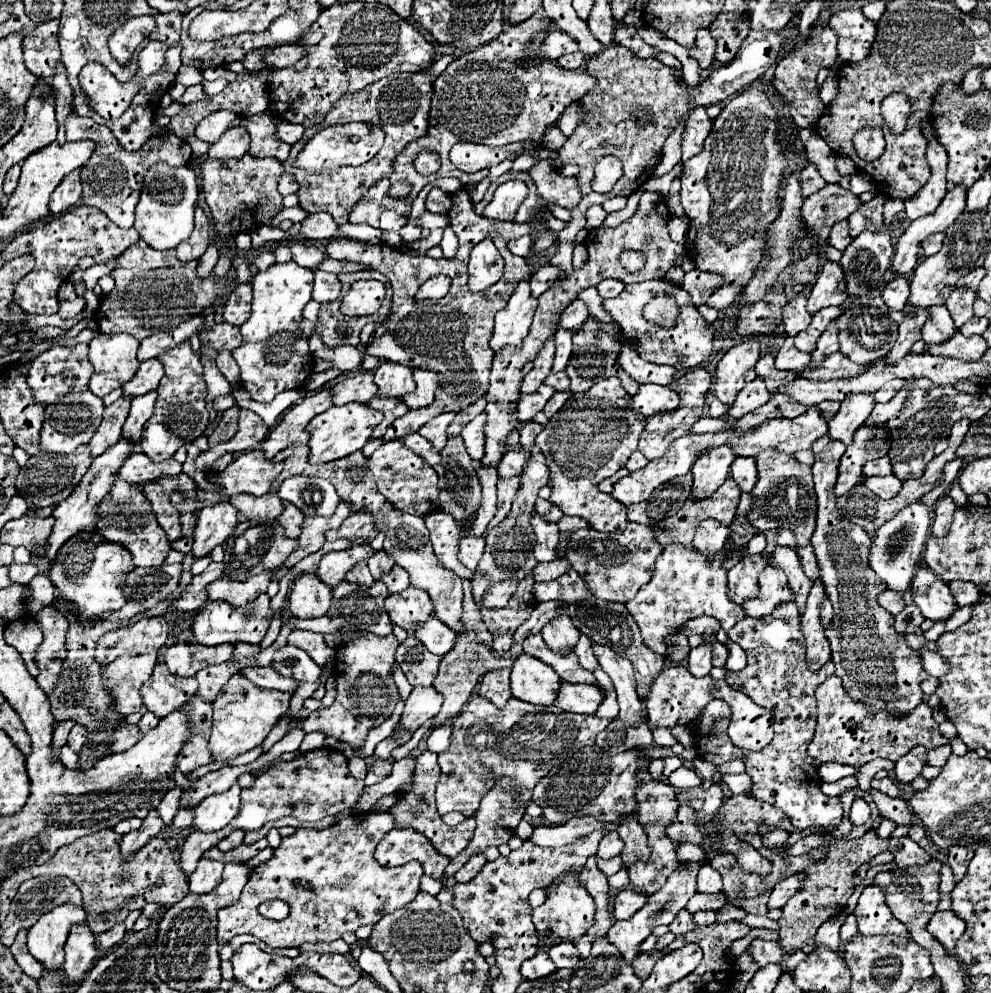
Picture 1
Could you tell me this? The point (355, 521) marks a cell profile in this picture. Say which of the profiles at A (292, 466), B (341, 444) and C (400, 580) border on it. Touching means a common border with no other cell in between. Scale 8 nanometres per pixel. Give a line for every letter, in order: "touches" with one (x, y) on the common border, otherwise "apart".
A: touches (371, 517)
B: apart
C: apart

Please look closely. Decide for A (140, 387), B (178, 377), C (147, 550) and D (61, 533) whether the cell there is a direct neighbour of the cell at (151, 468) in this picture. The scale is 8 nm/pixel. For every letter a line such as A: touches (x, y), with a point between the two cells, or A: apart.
A: apart
B: touches (151, 458)
C: touches (128, 481)
D: touches (125, 460)

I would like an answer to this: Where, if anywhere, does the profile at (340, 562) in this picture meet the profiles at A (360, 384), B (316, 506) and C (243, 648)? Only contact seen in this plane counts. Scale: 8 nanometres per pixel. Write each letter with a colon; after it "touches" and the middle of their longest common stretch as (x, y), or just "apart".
A: apart
B: apart
C: apart

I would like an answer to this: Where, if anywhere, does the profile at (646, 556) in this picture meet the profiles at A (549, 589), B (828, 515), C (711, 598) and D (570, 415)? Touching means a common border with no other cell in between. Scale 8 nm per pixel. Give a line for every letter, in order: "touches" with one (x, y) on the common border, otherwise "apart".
A: touches (582, 579)
B: apart
C: touches (650, 577)
D: touches (606, 531)

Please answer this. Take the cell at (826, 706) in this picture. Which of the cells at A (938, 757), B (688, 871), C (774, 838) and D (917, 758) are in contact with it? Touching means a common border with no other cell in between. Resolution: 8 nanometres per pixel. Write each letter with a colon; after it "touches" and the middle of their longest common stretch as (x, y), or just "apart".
A: touches (938, 747)
B: apart
C: apart
D: touches (909, 751)

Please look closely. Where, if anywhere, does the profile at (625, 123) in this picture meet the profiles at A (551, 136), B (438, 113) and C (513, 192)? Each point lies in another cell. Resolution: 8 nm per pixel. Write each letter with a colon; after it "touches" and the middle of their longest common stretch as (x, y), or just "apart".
A: touches (563, 144)
B: touches (593, 84)
C: apart

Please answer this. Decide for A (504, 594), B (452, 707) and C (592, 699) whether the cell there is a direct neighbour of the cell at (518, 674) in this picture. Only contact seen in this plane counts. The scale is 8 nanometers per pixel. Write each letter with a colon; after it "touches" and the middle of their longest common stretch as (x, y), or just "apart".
A: apart
B: touches (516, 659)
C: touches (556, 695)

